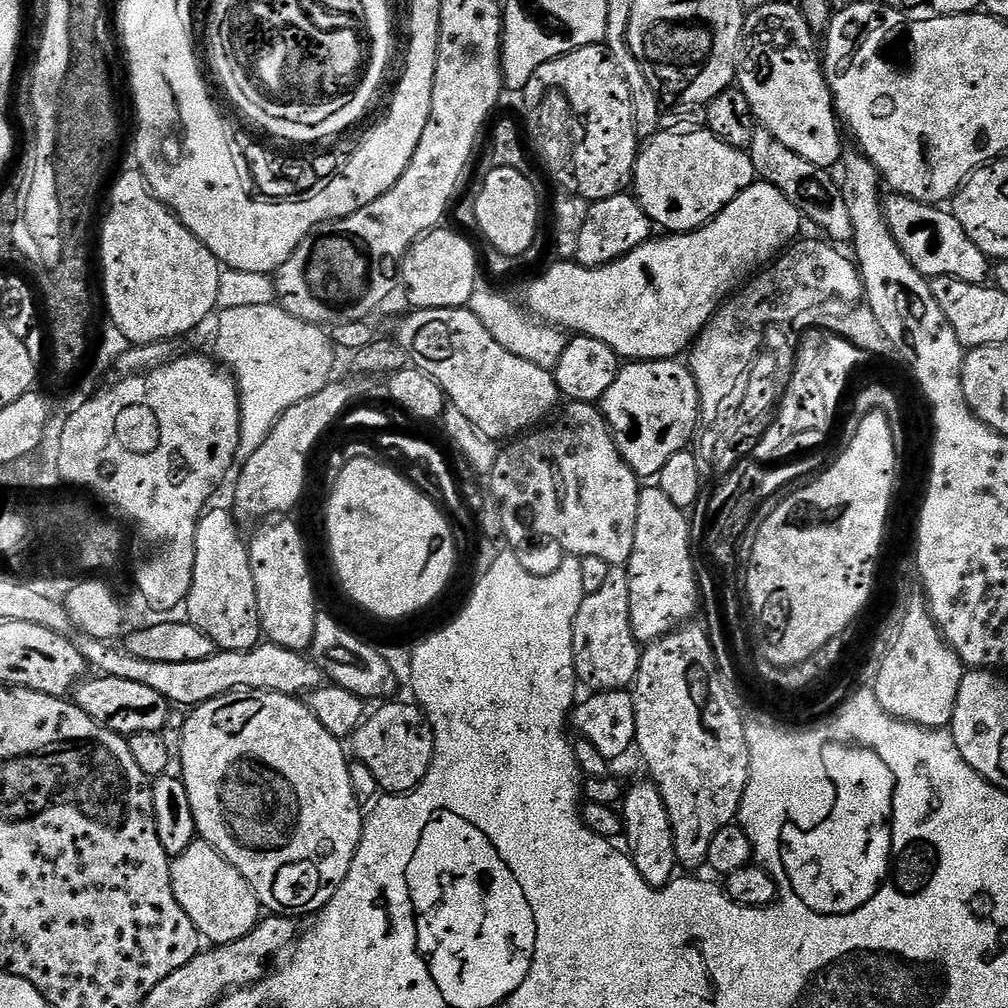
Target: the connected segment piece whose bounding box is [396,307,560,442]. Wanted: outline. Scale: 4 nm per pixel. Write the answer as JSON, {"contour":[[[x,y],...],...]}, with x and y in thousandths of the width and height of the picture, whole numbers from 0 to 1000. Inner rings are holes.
{"contour":[[[426,306],[407,310],[397,321],[394,339],[404,350],[408,362],[427,371],[436,379],[443,398],[466,417],[470,423],[485,437],[515,432],[537,417],[556,397],[555,385],[551,372],[542,365],[530,363],[521,356],[506,351],[501,344],[489,335],[478,319],[465,306]]]}

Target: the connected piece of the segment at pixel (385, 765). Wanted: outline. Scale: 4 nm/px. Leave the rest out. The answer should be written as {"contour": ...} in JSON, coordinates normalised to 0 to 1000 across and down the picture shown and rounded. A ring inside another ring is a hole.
{"contour":[[[381,696],[376,699],[377,703],[374,704],[373,707],[366,709],[364,713],[362,713],[361,717],[357,719],[356,722],[353,723],[352,726],[349,727],[347,731],[347,742],[349,738],[349,742],[353,745],[352,753],[356,755],[356,757],[362,758],[363,760],[367,760],[367,768],[371,768],[371,772],[373,773],[374,779],[382,787],[385,788],[400,788],[403,786],[410,786],[412,782],[419,776],[419,772],[423,772],[423,764],[427,764],[427,756],[431,752],[431,728],[429,727],[429,722],[425,719],[425,714],[421,710],[421,706],[416,702],[412,697],[406,696],[406,698],[385,698],[389,696]]]}

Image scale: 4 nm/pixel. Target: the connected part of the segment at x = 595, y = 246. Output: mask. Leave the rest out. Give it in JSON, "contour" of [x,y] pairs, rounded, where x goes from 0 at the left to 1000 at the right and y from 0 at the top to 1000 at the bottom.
{"contour":[[[616,192],[586,199],[581,220],[577,223],[577,232],[573,232],[570,261],[579,266],[596,266],[599,262],[607,262],[611,258],[616,258],[621,252],[625,252],[633,244],[640,242],[648,230],[647,218],[639,211],[630,194]]]}

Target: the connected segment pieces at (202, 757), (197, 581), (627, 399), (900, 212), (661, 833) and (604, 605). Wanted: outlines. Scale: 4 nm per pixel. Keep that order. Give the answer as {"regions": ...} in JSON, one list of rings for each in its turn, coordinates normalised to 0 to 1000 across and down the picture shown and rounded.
{"regions":[[[[249,685],[226,687],[222,690],[212,692],[203,698],[193,699],[193,701],[186,707],[183,715],[183,725],[180,728],[181,768],[182,776],[185,780],[185,788],[188,788],[188,804],[192,804],[192,815],[194,816],[197,832],[203,833],[208,840],[214,841],[216,847],[220,847],[220,851],[224,851],[224,855],[228,855],[228,859],[232,859],[232,863],[236,863],[236,867],[240,867],[240,871],[244,871],[244,875],[250,880],[255,891],[258,892],[259,902],[265,903],[267,906],[276,909],[285,909],[287,911],[299,911],[298,909],[306,908],[306,910],[309,910],[311,907],[316,906],[317,902],[325,898],[327,891],[331,891],[335,879],[339,879],[343,867],[347,867],[347,855],[351,855],[351,847],[355,843],[355,835],[359,831],[362,811],[359,809],[359,806],[357,810],[359,798],[358,795],[354,794],[353,789],[351,788],[351,780],[347,780],[347,764],[345,763],[347,754],[346,751],[341,751],[341,742],[342,739],[334,734],[331,728],[327,728],[327,724],[323,724],[323,720],[319,720],[319,716],[315,716],[315,712],[312,712],[312,708],[306,703],[306,699],[301,693],[292,690],[281,690],[275,687],[252,687]]],[[[207,503],[194,518],[194,529],[190,535],[190,576],[187,585],[185,604],[186,618],[192,620],[204,633],[214,638],[220,647],[243,647],[259,638],[256,589],[252,585],[252,569],[246,557],[246,540],[234,526],[236,517],[229,507]]],[[[671,355],[620,360],[593,404],[599,410],[615,452],[635,474],[654,473],[657,462],[688,439],[694,421],[692,383],[686,365]]],[[[885,192],[882,195],[876,199],[881,227],[887,240],[891,240],[891,248],[903,256],[903,264],[907,264],[907,268],[919,276],[941,274],[963,282],[975,282],[981,277],[981,255],[962,240],[958,228],[954,228],[954,220],[950,220],[943,209],[927,202],[916,202],[902,194]]],[[[638,772],[627,783],[617,790],[617,813],[619,814],[619,829],[623,838],[621,844],[627,850],[633,867],[647,881],[660,881],[667,876],[673,865],[671,848],[669,847],[669,831],[661,800],[657,796],[657,788],[646,773]]],[[[608,562],[601,577],[590,589],[579,592],[577,601],[573,601],[573,609],[567,622],[567,652],[571,662],[571,673],[587,687],[613,687],[622,684],[631,674],[631,666],[635,660],[636,640],[631,638],[625,621],[625,573],[619,562]]]]}

